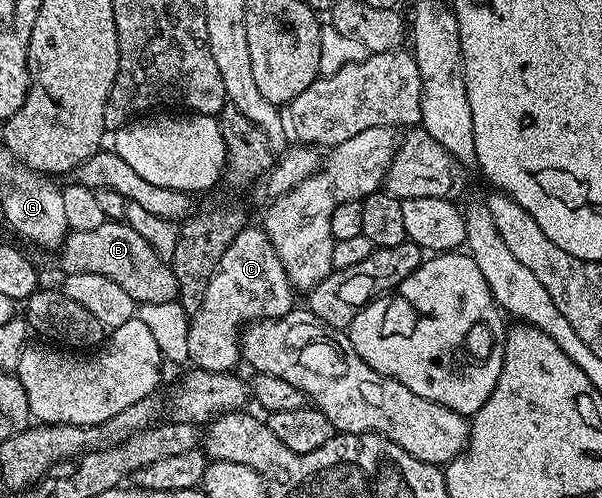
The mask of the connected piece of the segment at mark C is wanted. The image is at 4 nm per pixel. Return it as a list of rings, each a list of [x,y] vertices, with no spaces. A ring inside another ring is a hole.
[[[245,228],[242,232],[238,232],[238,236],[234,236],[234,244],[230,244],[230,248],[222,252],[222,260],[214,276],[210,276],[210,284],[206,288],[202,308],[198,308],[198,312],[191,315],[188,324],[190,342],[188,356],[191,365],[202,370],[209,370],[212,374],[222,374],[237,369],[236,361],[239,363],[242,358],[240,340],[245,327],[253,322],[281,318],[294,308],[294,302],[292,302],[294,287],[288,280],[286,268],[282,268],[282,260],[278,260],[276,249],[272,247],[272,241],[263,229],[252,229]]]

